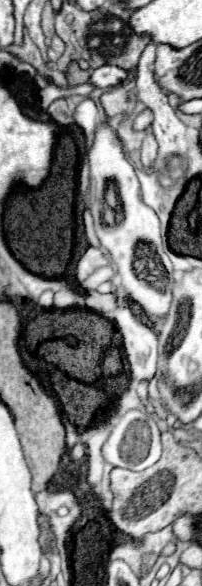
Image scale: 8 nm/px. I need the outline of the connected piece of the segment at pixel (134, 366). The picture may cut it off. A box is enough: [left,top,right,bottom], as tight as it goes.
[113,308,159,380]

